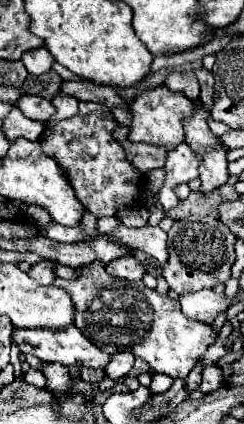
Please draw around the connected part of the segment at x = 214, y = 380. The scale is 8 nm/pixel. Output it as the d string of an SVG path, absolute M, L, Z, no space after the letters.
M216 364L212 366L206 366L204 372L202 372L202 386L200 390L202 392L214 392L218 388L224 388L226 382L224 382L224 376L222 376L222 368L218 368Z

